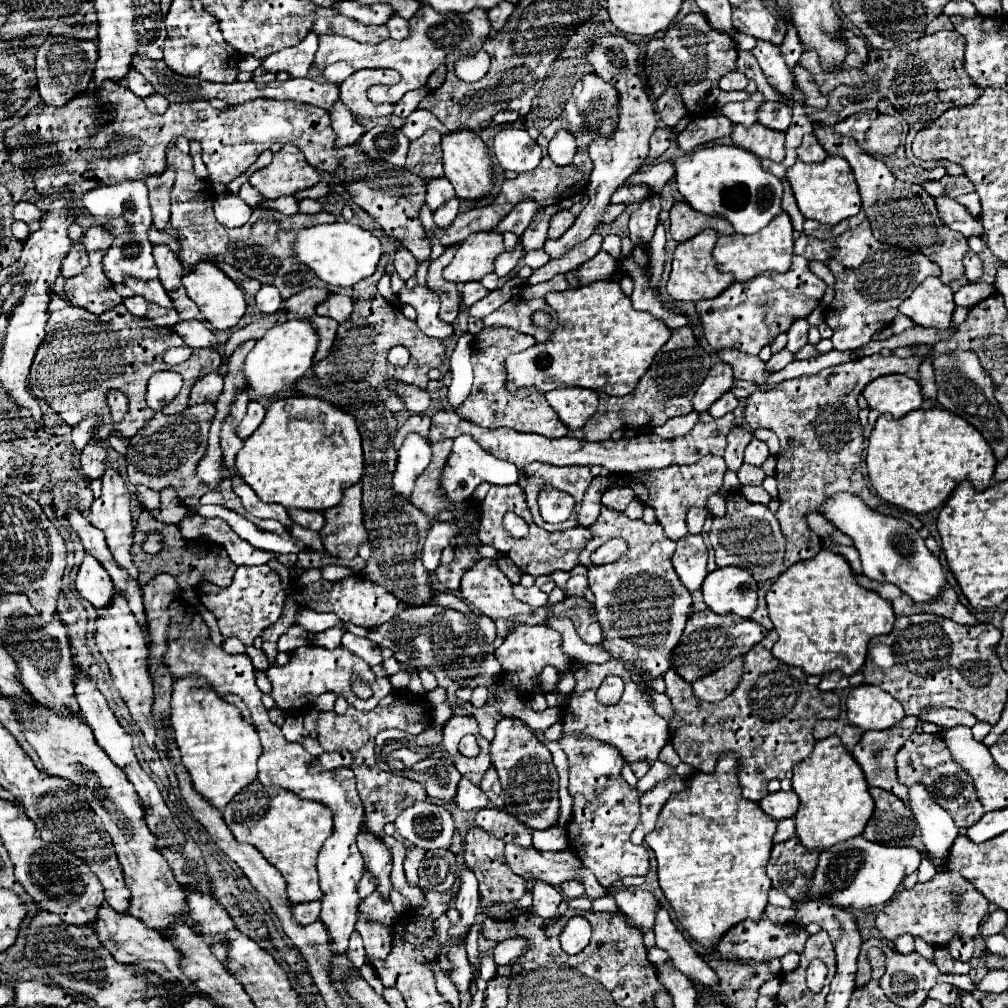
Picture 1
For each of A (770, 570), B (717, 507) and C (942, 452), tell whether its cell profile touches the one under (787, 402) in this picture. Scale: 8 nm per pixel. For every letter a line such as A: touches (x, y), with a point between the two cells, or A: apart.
A: touches (784, 537)
B: apart
C: touches (874, 492)

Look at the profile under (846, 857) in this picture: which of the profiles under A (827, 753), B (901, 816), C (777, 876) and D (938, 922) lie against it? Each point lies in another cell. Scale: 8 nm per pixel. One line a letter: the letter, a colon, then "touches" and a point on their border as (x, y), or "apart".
A: touches (840, 842)
B: touches (893, 845)
C: touches (813, 874)
D: touches (890, 898)

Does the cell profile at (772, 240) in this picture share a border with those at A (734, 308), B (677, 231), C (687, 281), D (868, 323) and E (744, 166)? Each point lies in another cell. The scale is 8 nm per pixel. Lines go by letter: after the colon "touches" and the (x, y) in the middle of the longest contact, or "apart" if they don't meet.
A: touches (765, 271)
B: touches (726, 235)
C: touches (715, 261)
D: touches (792, 247)
E: touches (758, 230)

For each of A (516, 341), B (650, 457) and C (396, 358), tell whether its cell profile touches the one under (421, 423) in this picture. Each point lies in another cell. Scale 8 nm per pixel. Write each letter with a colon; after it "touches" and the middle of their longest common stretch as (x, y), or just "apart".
A: apart
B: touches (429, 427)
C: apart

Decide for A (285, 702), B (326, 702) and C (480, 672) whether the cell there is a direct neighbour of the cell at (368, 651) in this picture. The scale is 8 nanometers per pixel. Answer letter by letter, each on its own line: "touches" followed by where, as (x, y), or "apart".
A: touches (356, 655)
B: apart
C: touches (373, 642)

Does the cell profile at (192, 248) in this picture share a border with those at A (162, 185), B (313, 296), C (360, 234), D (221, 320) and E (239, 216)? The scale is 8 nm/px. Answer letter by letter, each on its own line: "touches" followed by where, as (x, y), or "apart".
A: touches (170, 198)
B: touches (304, 288)
C: touches (304, 262)
D: touches (206, 259)
E: touches (220, 222)

